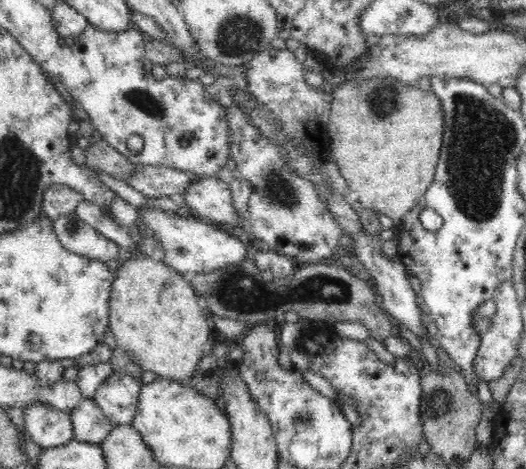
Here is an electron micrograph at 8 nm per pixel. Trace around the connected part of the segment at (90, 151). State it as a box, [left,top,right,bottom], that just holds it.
[85,140,136,180]

